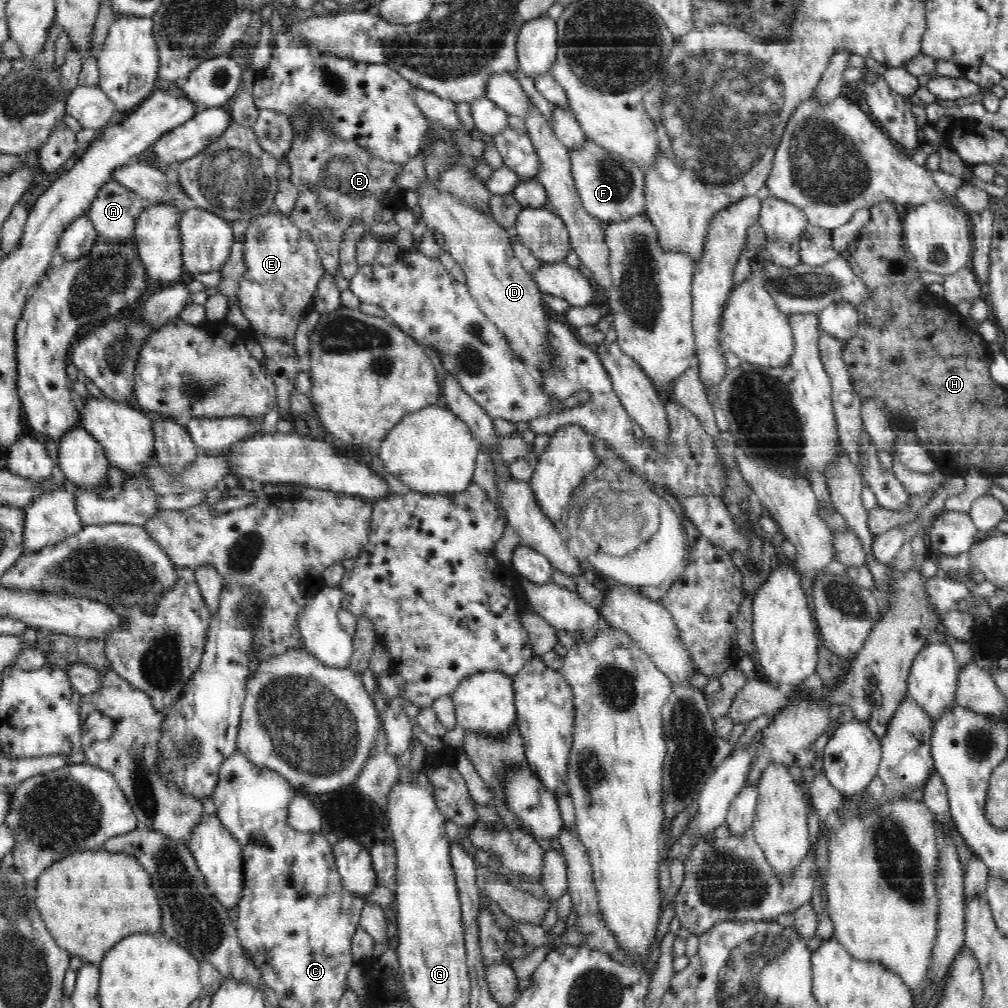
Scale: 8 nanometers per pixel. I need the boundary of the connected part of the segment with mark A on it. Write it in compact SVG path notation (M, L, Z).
M110 180L102 185L86 214L100 238L126 241L148 203L137 192Z

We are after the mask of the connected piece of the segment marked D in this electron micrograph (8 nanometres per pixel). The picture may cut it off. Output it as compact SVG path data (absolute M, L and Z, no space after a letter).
M428 180L420 182L416 188L418 192L418 206L421 216L425 219L432 230L440 230L444 234L445 248L452 254L452 258L460 264L464 270L466 282L472 298L478 303L480 310L487 316L487 319L494 323L503 334L508 346L514 352L516 358L528 365L532 365L536 372L539 366L551 364L551 355L547 354L547 316L550 311L543 304L542 294L530 273L519 263L513 253L513 243L507 230L502 228L492 218L488 209L481 206L470 205L468 201L455 197L452 193L446 193L438 184L430 184Z

